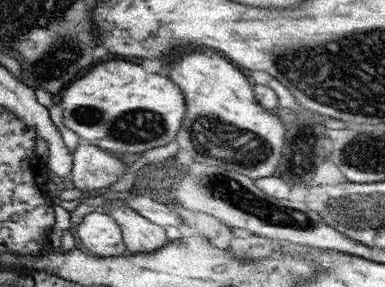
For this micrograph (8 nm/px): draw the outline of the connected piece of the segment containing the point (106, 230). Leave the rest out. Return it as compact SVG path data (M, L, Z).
M103 211L87 214L78 225L77 233L85 249L96 256L115 257L128 252L120 224Z

